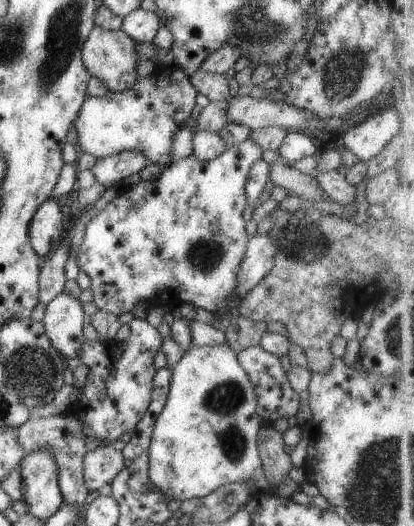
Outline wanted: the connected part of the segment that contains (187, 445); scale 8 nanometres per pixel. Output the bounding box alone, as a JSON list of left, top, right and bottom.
[148,343,279,499]

